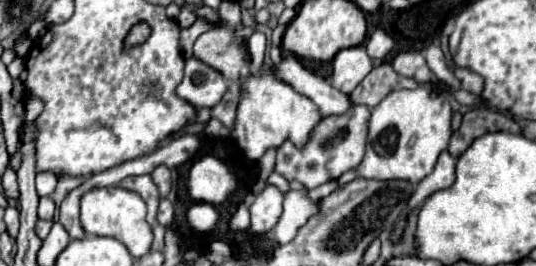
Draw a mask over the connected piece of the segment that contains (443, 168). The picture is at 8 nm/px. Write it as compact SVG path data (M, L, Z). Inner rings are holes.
M443 150L439 160L437 160L435 170L419 182L415 194L411 196L409 208L421 206L433 192L449 188L453 182L455 182L455 158L447 150Z

